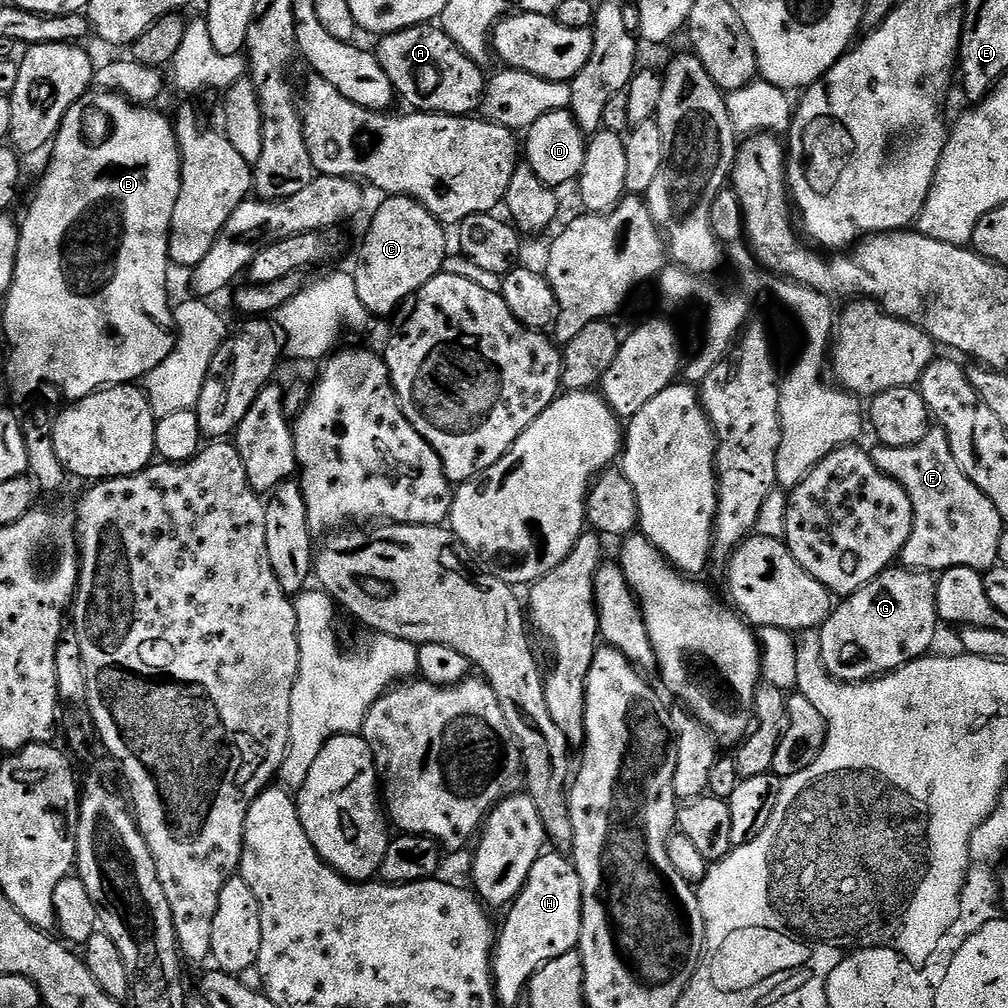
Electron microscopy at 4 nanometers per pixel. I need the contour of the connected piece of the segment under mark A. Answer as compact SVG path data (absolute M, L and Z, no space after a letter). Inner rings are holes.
M431 23L415 24L412 28L403 28L397 32L389 32L379 37L380 45L374 48L376 61L386 70L386 78L396 87L397 97L405 100L409 109L417 112L438 112L446 116L472 116L481 107L486 75L479 63L470 59L449 36L444 29Z

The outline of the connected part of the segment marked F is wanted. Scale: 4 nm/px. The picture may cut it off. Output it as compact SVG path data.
M939 426L929 427L926 438L914 446L905 448L885 448L876 446L870 452L874 466L882 470L894 482L906 490L912 507L912 529L906 546L900 551L898 560L905 568L911 568L913 572L927 572L939 574L951 568L973 568L976 572L984 574L989 569L996 567L1000 559L998 554L998 542L1006 531L1006 522L998 514L994 502L962 474L962 466L954 462L954 450L950 450L948 435Z

